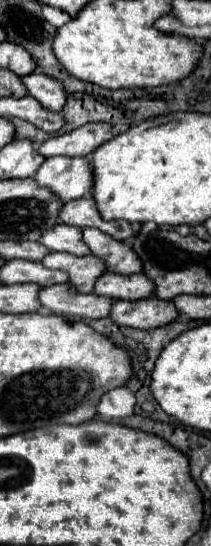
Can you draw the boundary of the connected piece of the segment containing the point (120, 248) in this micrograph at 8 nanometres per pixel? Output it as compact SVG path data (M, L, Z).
M94 227L84 229L84 241L90 247L90 251L106 263L108 271L122 275L142 273L142 261L138 261L138 255L134 253L134 249L130 249L128 243L118 243L114 241L114 237Z

